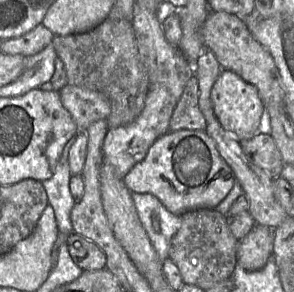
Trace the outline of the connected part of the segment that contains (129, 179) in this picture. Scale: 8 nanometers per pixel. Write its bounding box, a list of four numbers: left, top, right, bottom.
[123,130,237,215]

